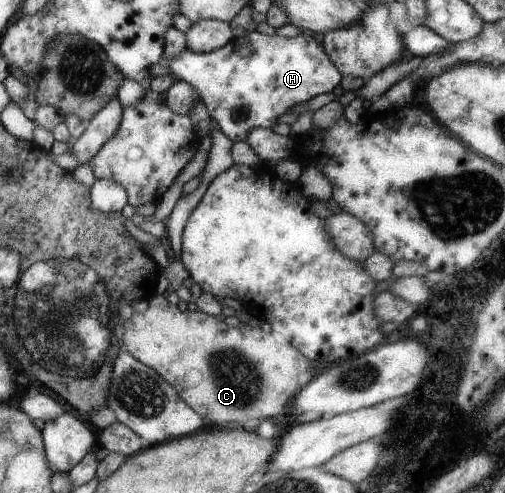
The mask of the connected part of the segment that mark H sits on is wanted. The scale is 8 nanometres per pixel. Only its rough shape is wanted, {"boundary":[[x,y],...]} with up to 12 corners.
{"boundary":[[255,30],[167,65],[233,143],[343,79],[319,36]]}

